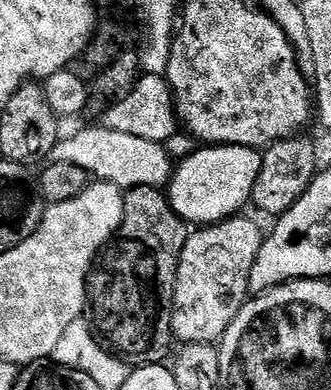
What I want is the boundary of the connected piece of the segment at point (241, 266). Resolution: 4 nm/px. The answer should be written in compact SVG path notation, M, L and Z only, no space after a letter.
M245 215L190 232L177 268L177 290L173 292L173 335L178 342L212 346L224 338L250 296L249 276L262 240L260 227Z

